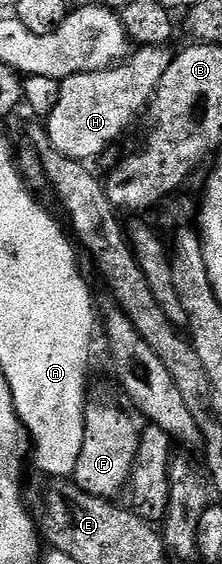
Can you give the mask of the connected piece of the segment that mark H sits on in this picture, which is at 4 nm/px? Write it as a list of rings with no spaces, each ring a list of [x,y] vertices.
[[[140,46],[130,57],[109,70],[85,72],[62,79],[57,104],[53,104],[53,112],[45,119],[45,129],[53,148],[57,148],[61,156],[69,156],[84,164],[90,163],[90,158],[105,153],[130,128],[131,121],[148,109],[156,88],[161,84],[161,78],[169,69],[173,57],[172,51],[169,51],[167,46]]]

